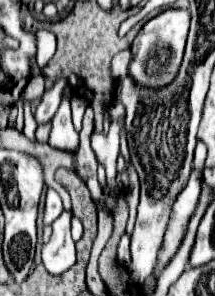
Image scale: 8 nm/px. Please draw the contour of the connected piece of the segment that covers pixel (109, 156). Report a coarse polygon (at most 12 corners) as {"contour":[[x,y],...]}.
{"contour":[[119,122],[107,134],[93,132],[91,148],[105,166],[111,194],[117,190]]}

